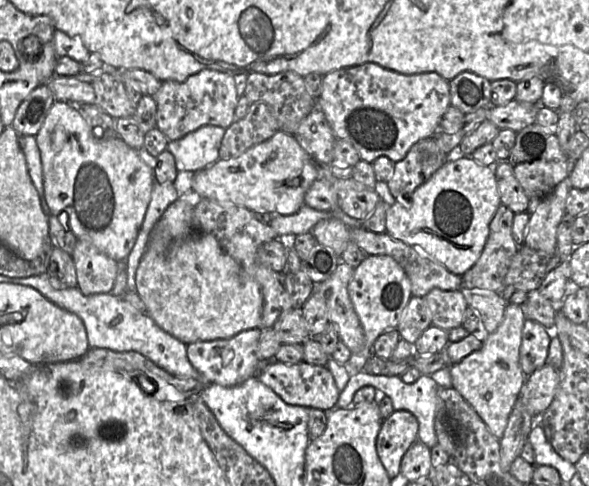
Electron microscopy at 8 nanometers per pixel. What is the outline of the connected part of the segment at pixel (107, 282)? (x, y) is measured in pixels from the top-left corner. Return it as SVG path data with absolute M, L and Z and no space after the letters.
M77 239L70 256L76 269L77 288L86 296L110 293L120 267L124 267L84 240Z

